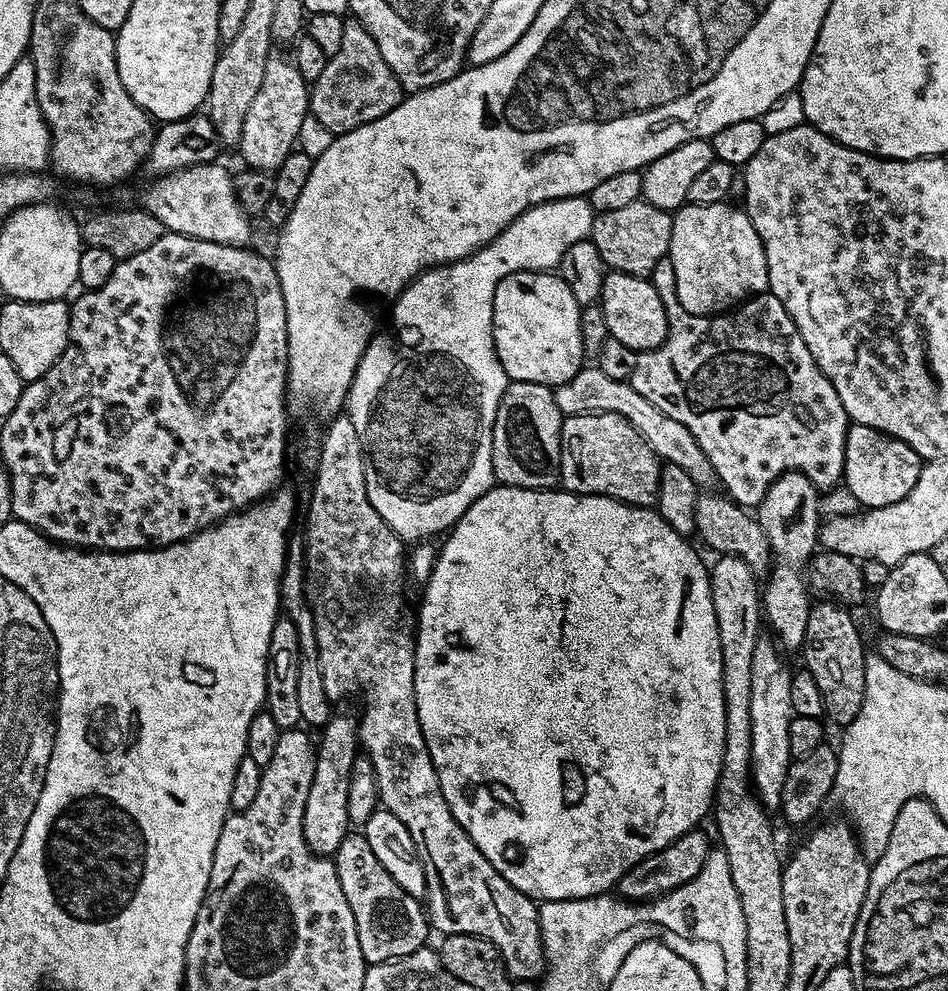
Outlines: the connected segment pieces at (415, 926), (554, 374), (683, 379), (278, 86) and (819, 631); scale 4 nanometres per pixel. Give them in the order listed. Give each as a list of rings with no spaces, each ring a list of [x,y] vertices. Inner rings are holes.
[[[349,831],[348,836],[342,838],[334,859],[338,882],[342,882],[342,894],[346,894],[346,902],[350,902],[358,942],[369,965],[385,964],[387,960],[397,960],[425,947],[427,940],[424,939],[430,933],[430,921],[421,901],[406,894],[406,890],[402,890],[402,886],[386,874],[386,866],[378,862],[374,850],[370,850],[370,842],[366,842],[359,831]]]
[[[552,270],[515,272],[494,290],[492,337],[509,381],[538,382],[555,386],[570,382],[586,357],[582,350],[580,310],[582,305],[570,294],[570,286]]]
[[[665,258],[662,262],[658,262],[658,266],[654,266],[650,279],[654,290],[658,290],[658,298],[662,298],[664,303],[664,309],[668,315],[668,333],[657,348],[651,348],[650,351],[637,355],[634,374],[630,382],[634,386],[634,390],[638,390],[638,394],[642,394],[642,398],[646,398],[646,402],[654,402],[654,406],[658,406],[658,410],[662,410],[664,416],[674,418],[674,422],[682,422],[682,426],[686,426],[690,430],[690,434],[694,434],[698,446],[702,446],[706,458],[710,458],[710,466],[714,466],[717,481],[721,485],[724,483],[725,490],[723,489],[723,491],[730,499],[741,508],[755,509],[762,502],[768,487],[784,472],[804,473],[804,476],[810,478],[810,482],[817,490],[829,490],[837,487],[844,474],[846,434],[850,421],[842,406],[842,398],[838,398],[838,390],[834,390],[830,378],[826,378],[826,374],[822,374],[822,370],[818,370],[818,366],[814,362],[806,342],[802,342],[802,334],[798,334],[786,306],[782,306],[782,302],[778,302],[776,296],[761,294],[748,297],[735,308],[722,312],[718,316],[695,316],[682,310],[682,302],[678,302],[678,290],[674,282],[674,266],[671,260]]]
[[[279,54],[269,56],[266,74],[262,74],[262,87],[250,105],[246,122],[242,122],[242,134],[238,151],[247,167],[260,172],[275,173],[278,166],[297,147],[302,120],[310,113],[310,85],[298,74],[295,59]]]
[[[824,598],[821,604],[813,603],[808,609],[806,634],[802,645],[803,667],[814,674],[818,690],[822,690],[824,716],[839,726],[846,726],[858,718],[866,694],[866,649],[860,637],[860,628],[849,609],[839,602]]]

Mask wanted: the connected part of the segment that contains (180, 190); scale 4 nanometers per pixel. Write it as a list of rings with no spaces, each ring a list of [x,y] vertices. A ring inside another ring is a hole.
[[[220,162],[210,164],[192,164],[180,172],[172,172],[169,176],[162,176],[151,181],[152,188],[144,192],[144,201],[142,207],[145,212],[154,214],[162,222],[162,226],[168,232],[177,232],[190,238],[199,240],[209,240],[219,244],[229,244],[239,248],[251,245],[252,224],[253,221],[242,210],[242,206],[236,197],[234,182],[232,181],[233,173],[227,172],[220,165]]]

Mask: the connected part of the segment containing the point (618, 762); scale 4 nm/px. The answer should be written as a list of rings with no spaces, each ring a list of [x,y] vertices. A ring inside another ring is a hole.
[[[509,484],[494,486],[486,494],[479,496],[460,519],[452,525],[447,533],[448,541],[438,548],[436,565],[430,578],[423,585],[424,601],[420,604],[420,621],[414,627],[414,694],[418,706],[418,722],[422,726],[422,738],[426,738],[426,750],[430,750],[430,758],[434,762],[434,770],[438,774],[438,786],[442,786],[442,798],[446,798],[446,806],[450,806],[450,814],[466,830],[466,834],[482,850],[486,862],[510,882],[510,886],[526,894],[531,900],[545,902],[548,900],[581,900],[591,896],[605,895],[620,883],[622,874],[633,868],[642,858],[670,846],[682,834],[693,831],[704,815],[709,815],[716,795],[716,783],[720,780],[720,771],[724,769],[724,739],[726,738],[726,710],[722,698],[722,646],[718,642],[718,618],[714,614],[714,598],[712,597],[712,578],[709,565],[688,545],[685,537],[679,536],[661,518],[655,507],[639,508],[633,504],[624,504],[614,498],[605,496],[580,496],[576,492],[565,492],[551,488],[515,488]]]

